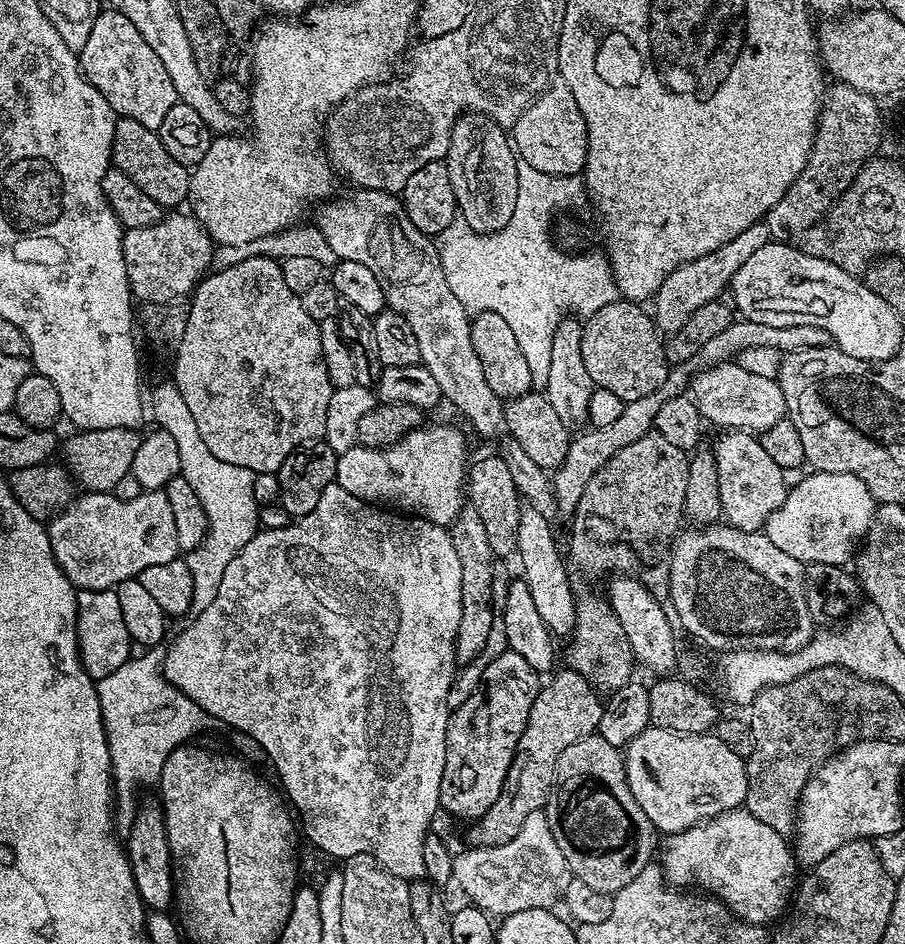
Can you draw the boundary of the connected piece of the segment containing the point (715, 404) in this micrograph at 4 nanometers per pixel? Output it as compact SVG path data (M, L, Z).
M732 360L703 367L700 371L691 379L690 394L707 423L722 426L724 430L759 434L785 419L785 394L777 379L759 377Z

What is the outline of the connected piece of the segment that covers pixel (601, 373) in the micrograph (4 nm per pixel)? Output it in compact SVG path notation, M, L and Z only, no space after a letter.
M621 298L610 302L610 306L602 306L602 310L598 310L583 321L582 362L586 362L586 371L590 373L593 385L610 390L610 394L618 394L618 398L622 398L625 402L646 398L646 394L657 392L670 371L670 365L664 353L665 341L649 309L647 312L644 308L647 307L643 303Z

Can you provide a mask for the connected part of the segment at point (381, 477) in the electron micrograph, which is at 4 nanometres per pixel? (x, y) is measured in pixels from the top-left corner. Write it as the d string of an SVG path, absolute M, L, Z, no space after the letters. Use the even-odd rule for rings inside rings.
M430 424L407 432L401 440L387 446L345 447L336 457L335 484L342 486L346 494L354 494L354 498L365 500L367 504L383 506L388 510L399 510L410 516L421 516L435 524L452 526L459 518L460 511L466 508L466 481L470 467L468 444L454 425Z

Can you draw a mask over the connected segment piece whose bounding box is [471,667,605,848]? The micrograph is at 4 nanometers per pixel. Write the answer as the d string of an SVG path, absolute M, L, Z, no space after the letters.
M565 667L563 671L557 671L551 677L553 680L541 687L538 698L534 700L526 730L522 730L522 738L516 747L514 762L510 766L498 802L494 802L494 806L490 806L490 810L486 810L486 814L471 825L473 845L495 848L498 844L510 842L510 838L514 838L514 834L522 830L522 822L526 822L530 814L541 811L551 797L562 750L599 729L605 705L601 693L572 668Z

